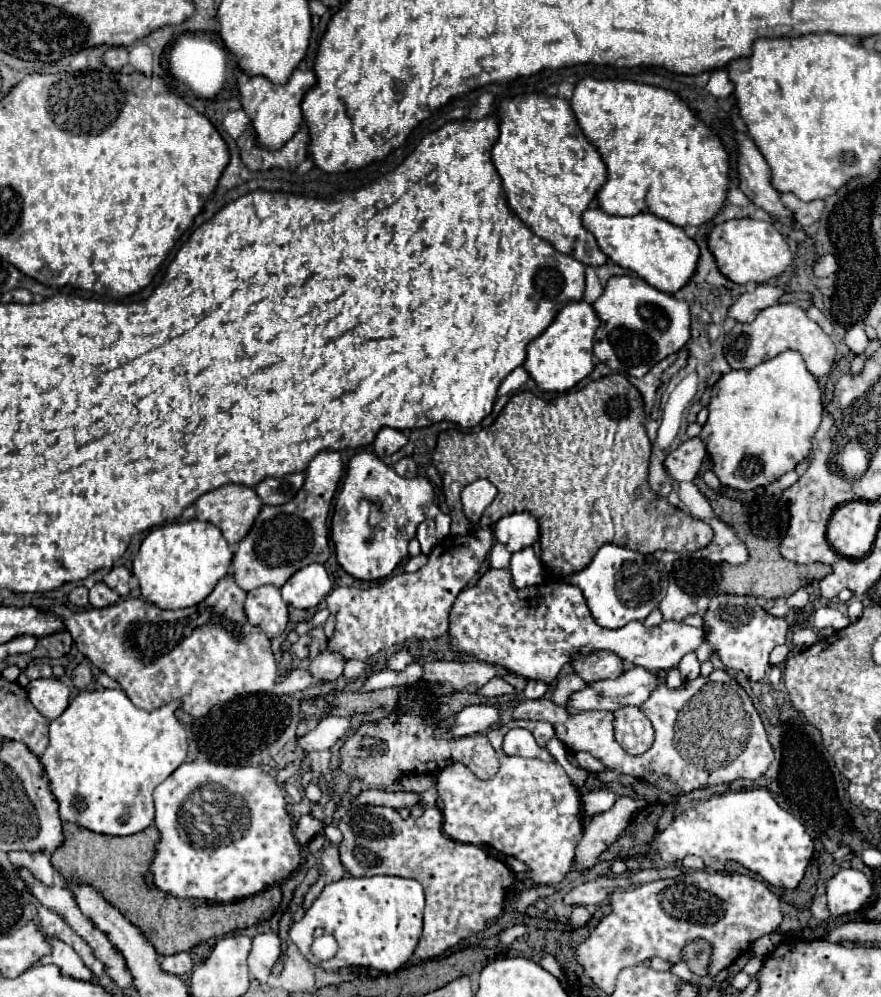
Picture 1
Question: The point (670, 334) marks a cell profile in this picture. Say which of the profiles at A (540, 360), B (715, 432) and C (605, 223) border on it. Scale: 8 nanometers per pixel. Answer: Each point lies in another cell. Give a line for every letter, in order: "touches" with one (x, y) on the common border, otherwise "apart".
A: touches (595, 331)
B: apart
C: touches (648, 283)

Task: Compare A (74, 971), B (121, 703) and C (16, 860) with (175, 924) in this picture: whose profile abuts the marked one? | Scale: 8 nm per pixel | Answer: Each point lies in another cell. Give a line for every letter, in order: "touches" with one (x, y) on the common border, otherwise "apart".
A: apart
B: touches (105, 833)
C: touches (51, 862)

